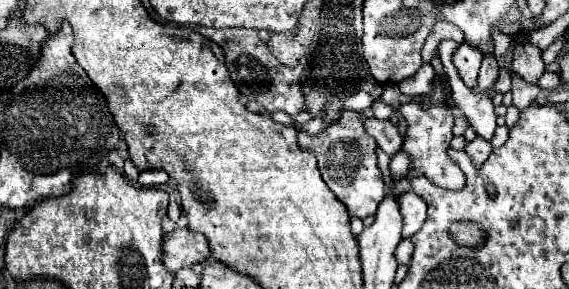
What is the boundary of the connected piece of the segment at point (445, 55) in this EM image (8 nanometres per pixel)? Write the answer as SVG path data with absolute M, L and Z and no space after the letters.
M444 42L440 46L440 60L442 60L444 72L448 76L448 84L450 84L450 90L452 90L452 100L462 110L462 114L468 118L468 122L472 124L476 134L490 140L492 134L494 134L494 128L496 128L494 104L492 104L490 96L474 94L470 88L464 86L456 68L452 66L452 54L454 54L456 48L458 48L456 42Z

